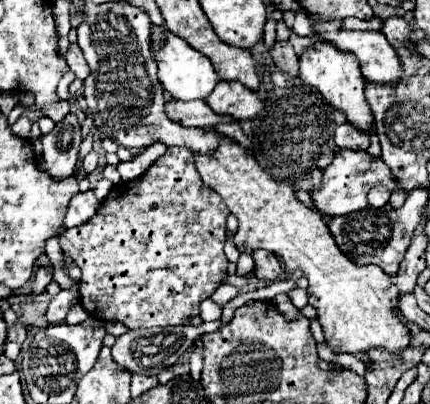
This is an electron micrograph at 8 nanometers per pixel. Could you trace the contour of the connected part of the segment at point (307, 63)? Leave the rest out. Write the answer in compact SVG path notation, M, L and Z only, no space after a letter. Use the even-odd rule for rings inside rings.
M316 43L314 49L304 51L304 55L300 57L300 79L318 89L320 95L334 107L340 109L346 115L346 121L362 131L362 133L374 133L374 117L372 117L372 109L364 97L364 85L366 79L360 73L360 65L356 61L356 57L350 57L350 53L342 53L338 49L334 49L334 45L326 45L324 43Z

